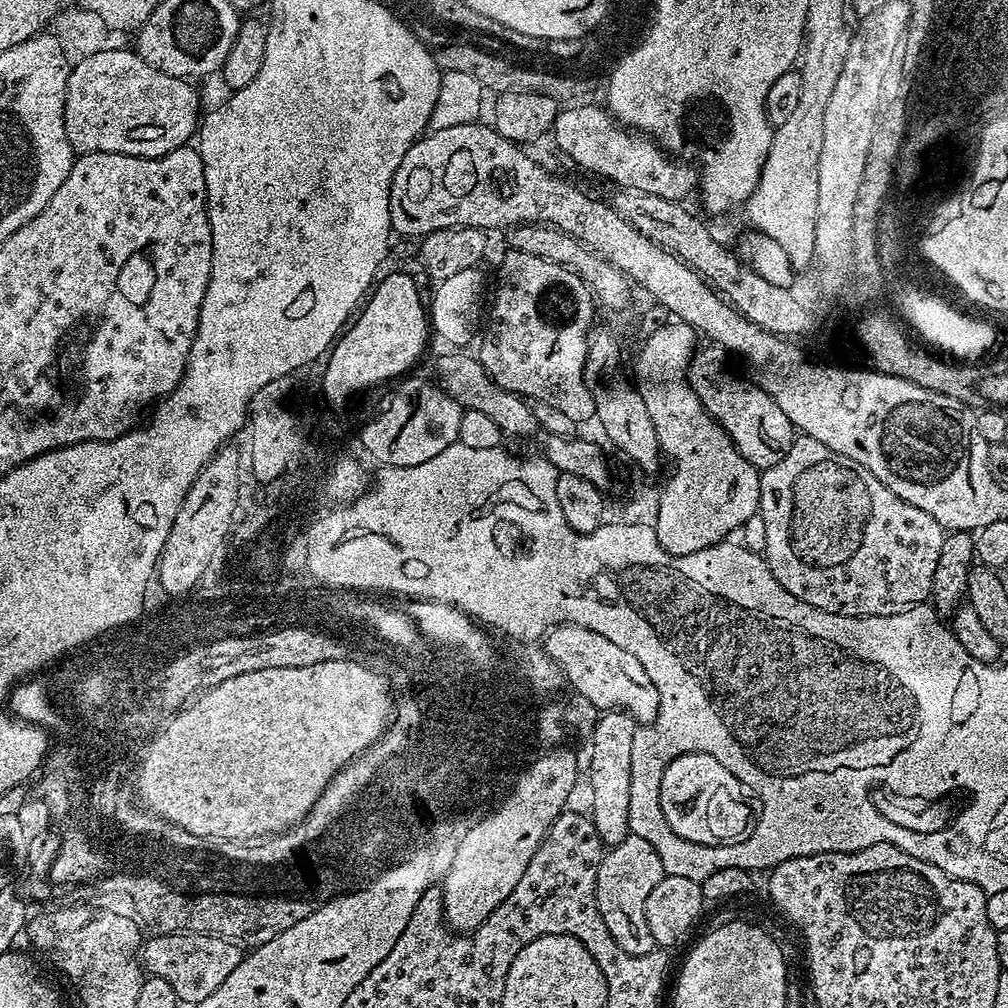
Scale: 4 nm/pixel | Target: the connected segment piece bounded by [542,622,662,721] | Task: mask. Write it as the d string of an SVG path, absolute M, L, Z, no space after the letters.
M577 624L555 625L543 637L542 647L549 658L561 668L566 680L576 692L598 710L632 709L632 698L648 698L648 716L655 721L660 713L662 698L656 689L656 683L650 682L650 674L642 670L642 662L630 654L616 640L602 638L600 632L595 632L591 626L582 627Z

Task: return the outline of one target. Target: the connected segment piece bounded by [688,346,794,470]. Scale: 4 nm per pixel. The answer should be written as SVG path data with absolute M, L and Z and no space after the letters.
M701 347L693 355L692 363L688 365L688 380L698 394L702 406L726 430L738 454L742 454L746 462L761 470L782 462L782 458L790 454L794 439L790 418L782 414L778 402L774 402L774 398L770 398L766 390L762 390L751 379L743 380L742 377L728 372L727 366L724 365L726 353L723 348L707 347Z

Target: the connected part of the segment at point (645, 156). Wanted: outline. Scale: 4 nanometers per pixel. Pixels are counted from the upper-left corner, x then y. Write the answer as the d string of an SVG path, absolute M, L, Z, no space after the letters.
M584 102L579 106L568 106L565 110L557 111L556 127L554 129L554 137L556 136L556 144L581 168L584 172L593 172L596 176L601 176L604 180L609 180L609 185L617 188L629 188L630 190L638 190L642 194L658 194L658 198L666 198L677 202L687 201L687 196L695 191L698 184L698 172L692 166L680 166L684 168L676 168L677 161L669 158L664 149L652 139L642 132L629 130L625 125L619 123L615 116L608 111L607 107L596 104L588 104L592 102Z

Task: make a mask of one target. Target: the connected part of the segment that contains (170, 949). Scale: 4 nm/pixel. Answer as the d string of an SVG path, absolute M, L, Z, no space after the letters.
M178 932L174 936L149 935L142 944L143 967L151 975L174 986L174 994L181 1005L194 1006L202 1002L202 998L210 998L210 994L214 994L214 990L230 978L234 966L238 966L241 959L241 945L201 932Z

